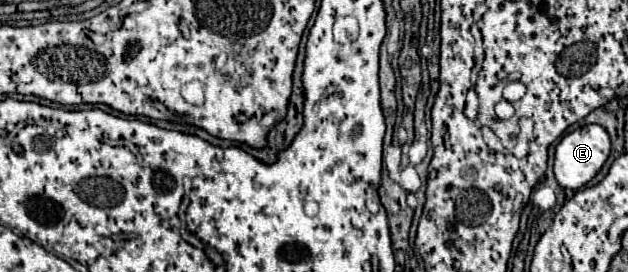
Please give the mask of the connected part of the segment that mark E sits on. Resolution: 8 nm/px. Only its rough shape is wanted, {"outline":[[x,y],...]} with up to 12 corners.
{"outline":[[584,125],[560,139],[554,177],[584,187],[606,163],[610,137]]}

